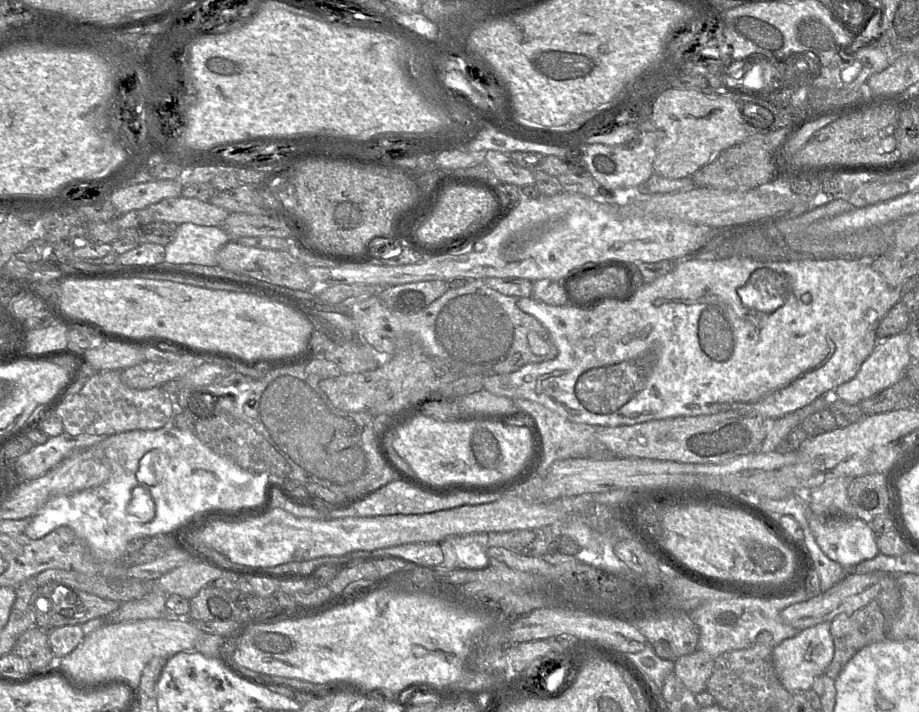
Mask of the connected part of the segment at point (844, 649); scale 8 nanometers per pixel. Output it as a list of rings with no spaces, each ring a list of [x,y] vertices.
[[[876,599],[852,614],[835,617],[830,632],[834,654],[824,674],[834,680],[859,650],[888,637],[886,618]]]

